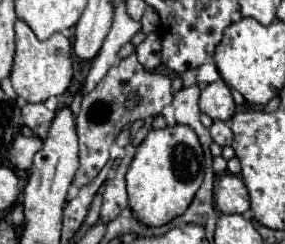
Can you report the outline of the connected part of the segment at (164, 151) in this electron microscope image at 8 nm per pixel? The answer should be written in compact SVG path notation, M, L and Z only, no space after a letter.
M174 125L164 129L150 129L146 139L138 145L136 155L126 173L128 205L134 217L152 227L166 225L170 219L182 215L204 179L204 151L198 135L188 125Z

